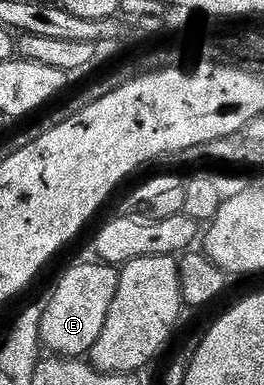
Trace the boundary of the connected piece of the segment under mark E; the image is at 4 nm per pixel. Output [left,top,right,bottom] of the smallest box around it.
[40,261,119,357]

